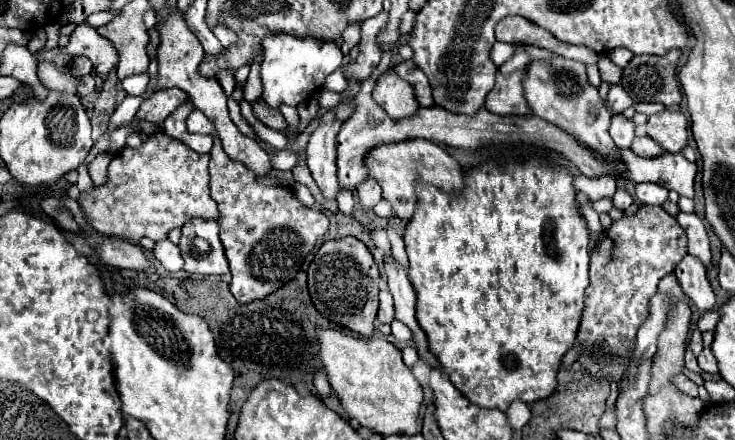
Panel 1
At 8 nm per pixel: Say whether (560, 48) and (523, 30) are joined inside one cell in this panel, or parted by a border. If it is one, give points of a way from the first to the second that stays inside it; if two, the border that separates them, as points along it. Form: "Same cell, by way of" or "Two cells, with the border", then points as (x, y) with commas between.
Same cell, by way of (541, 41)

